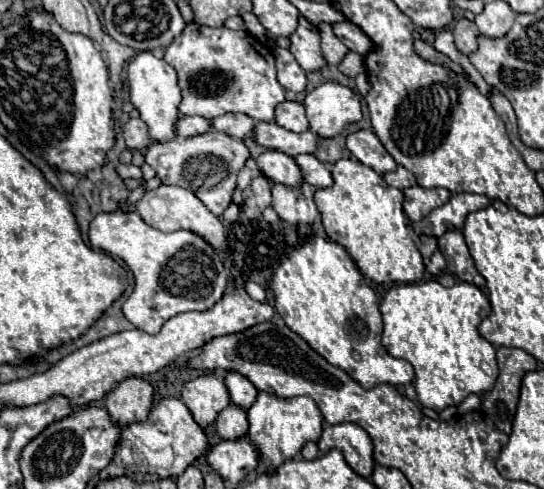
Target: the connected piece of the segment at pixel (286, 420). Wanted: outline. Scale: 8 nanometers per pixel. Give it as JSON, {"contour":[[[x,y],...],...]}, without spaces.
{"contour":[[[258,393],[258,399],[254,405],[248,409],[248,437],[260,447],[260,457],[262,461],[270,461],[268,471],[272,473],[286,459],[292,459],[308,441],[318,441],[322,435],[322,425],[324,417],[318,409],[318,405],[310,397],[278,397],[274,393]]]}

